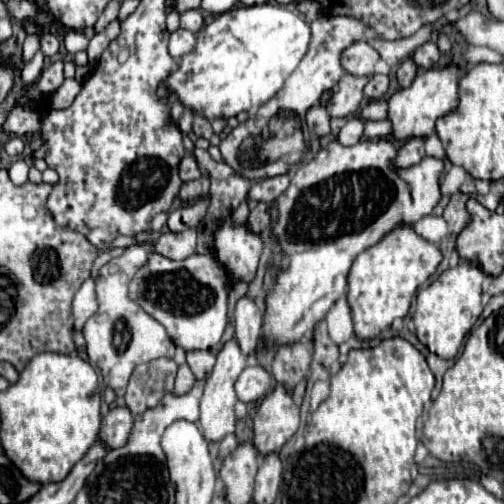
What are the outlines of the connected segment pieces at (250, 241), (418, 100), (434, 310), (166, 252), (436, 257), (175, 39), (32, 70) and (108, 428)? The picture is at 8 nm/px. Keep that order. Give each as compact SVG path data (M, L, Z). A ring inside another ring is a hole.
M230 218L222 222L214 238L214 256L228 270L232 282L250 282L258 268L262 240L246 226L234 226Z
M450 64L420 72L408 88L400 88L398 92L394 92L388 100L388 120L392 122L392 138L400 142L408 138L430 138L434 134L436 120L456 110L458 82L460 82L460 68L456 64Z
M462 260L456 268L450 268L440 274L438 280L434 280L428 288L418 292L416 298L416 312L412 316L416 324L416 336L418 340L434 354L438 354L444 360L450 360L458 354L466 334L476 324L478 316L482 314L482 282L484 272L470 264L468 260Z
M188 228L184 232L166 232L162 234L156 244L154 250L170 260L186 260L188 256L192 256L196 252L196 228Z
M412 226L394 228L378 244L358 254L348 274L348 304L352 310L356 336L360 340L372 340L390 328L396 318L404 318L418 286L434 274L440 260L440 250L420 238Z
M178 28L176 32L170 34L170 44L168 44L168 52L174 60L178 60L180 56L184 56L186 52L190 52L196 44L196 36L184 28Z
M36 52L36 56L24 66L24 82L26 84L32 84L38 80L38 76L42 72L42 62L44 62L44 54Z
M126 406L112 408L108 416L102 420L100 438L104 438L110 448L120 448L128 442L128 436L132 434L132 424L134 424L134 418Z

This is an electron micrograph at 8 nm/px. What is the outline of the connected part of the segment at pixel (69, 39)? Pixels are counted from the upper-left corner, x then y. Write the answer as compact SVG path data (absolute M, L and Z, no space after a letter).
M62 28L64 30L64 44L66 44L66 50L70 50L72 54L80 52L80 50L86 50L88 46L88 38L82 34L82 32L76 32L76 30L70 30L70 28Z

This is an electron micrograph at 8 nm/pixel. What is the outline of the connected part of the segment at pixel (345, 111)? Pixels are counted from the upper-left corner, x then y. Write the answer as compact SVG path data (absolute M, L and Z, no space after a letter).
M344 74L338 84L338 92L332 94L326 110L330 116L348 116L354 114L362 104L362 90L368 78L358 78L352 74Z

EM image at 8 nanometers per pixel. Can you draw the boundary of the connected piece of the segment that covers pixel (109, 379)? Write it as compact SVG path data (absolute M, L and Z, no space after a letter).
M136 244L128 246L122 256L112 258L108 264L100 268L100 274L96 278L96 294L98 294L98 312L86 322L84 326L84 338L86 338L86 352L92 364L96 364L102 372L104 384L110 386L116 396L124 396L128 378L132 370L148 360L160 358L160 356L174 356L174 344L166 332L166 328L152 320L136 300L128 296L128 284L138 268L142 268L148 262L148 246Z

